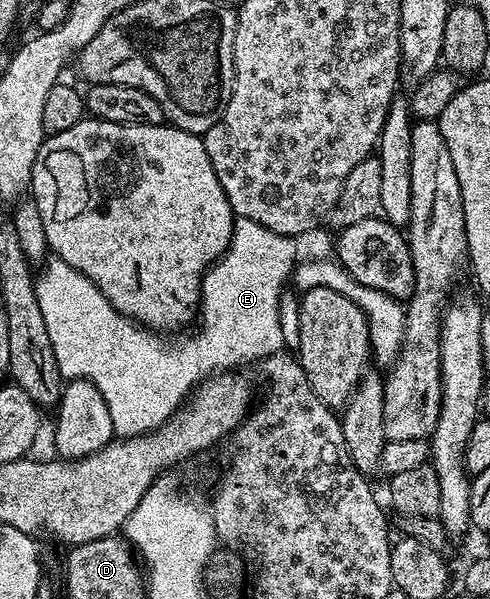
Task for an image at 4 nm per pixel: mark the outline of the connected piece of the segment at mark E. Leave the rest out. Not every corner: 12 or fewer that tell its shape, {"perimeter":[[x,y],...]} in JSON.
{"perimeter":[[234,218],[197,332],[116,311],[50,258],[35,282],[62,380],[114,436],[162,427],[193,388],[285,347],[294,236]]}

